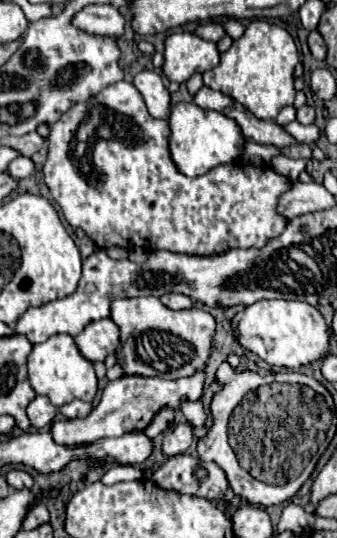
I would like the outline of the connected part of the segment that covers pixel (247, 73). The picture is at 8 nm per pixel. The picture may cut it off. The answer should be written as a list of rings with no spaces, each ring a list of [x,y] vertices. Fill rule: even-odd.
[[[252,21],[244,35],[220,55],[220,65],[202,74],[204,85],[232,97],[258,119],[276,119],[278,111],[294,103],[294,67],[300,61],[292,35],[272,23]]]

